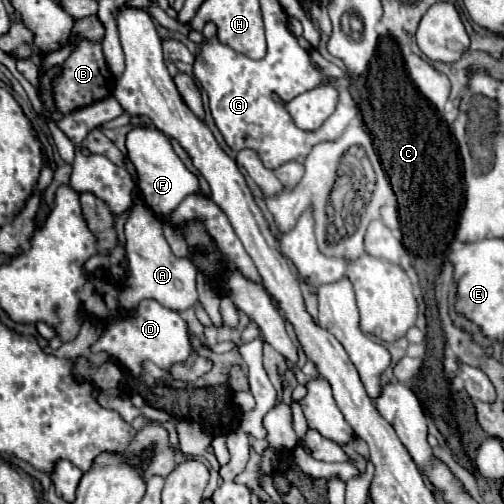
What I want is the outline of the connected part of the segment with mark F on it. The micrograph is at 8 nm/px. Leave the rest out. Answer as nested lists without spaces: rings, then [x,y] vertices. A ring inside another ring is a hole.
[[[136,127],[128,133],[126,139],[126,149],[130,161],[138,169],[140,177],[140,193],[144,197],[144,203],[160,217],[168,217],[190,193],[196,193],[200,183],[196,175],[184,165],[184,161],[174,153],[170,141],[160,133],[158,129],[148,129],[148,127]]]

